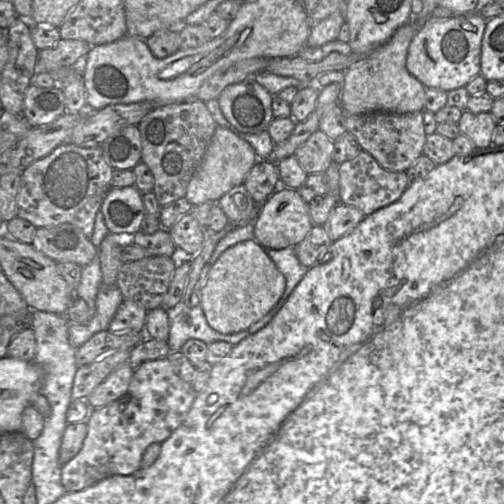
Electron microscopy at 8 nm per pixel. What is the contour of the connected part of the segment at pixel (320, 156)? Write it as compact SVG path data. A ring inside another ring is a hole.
M320 129L294 153L302 169L309 174L323 174L332 163L333 141Z

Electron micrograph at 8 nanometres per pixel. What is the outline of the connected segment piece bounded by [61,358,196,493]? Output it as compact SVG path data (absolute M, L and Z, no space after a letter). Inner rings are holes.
M168 358L148 361L134 369L127 393L105 407L91 409L86 419L87 435L78 454L61 468L66 493L82 491L106 478L132 475L140 469L143 453L153 443L163 443L186 418L196 393L191 384L182 381Z

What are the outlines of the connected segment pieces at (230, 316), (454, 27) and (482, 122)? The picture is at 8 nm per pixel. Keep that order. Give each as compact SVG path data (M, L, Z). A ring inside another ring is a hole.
M255 239L230 247L211 266L200 305L210 327L221 334L248 329L271 311L285 289L285 278Z
M478 13L430 19L411 40L407 57L408 72L426 89L451 91L465 87L480 74L481 44L487 20Z
M464 110L457 126L460 134L473 142L475 150L493 146L493 136L497 124L490 113L473 113Z

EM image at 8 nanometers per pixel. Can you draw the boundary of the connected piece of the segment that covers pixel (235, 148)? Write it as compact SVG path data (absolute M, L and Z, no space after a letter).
M222 126L216 128L201 164L187 188L185 198L193 207L206 202L216 203L231 189L243 185L258 158L251 144L240 136L242 134L236 134Z

